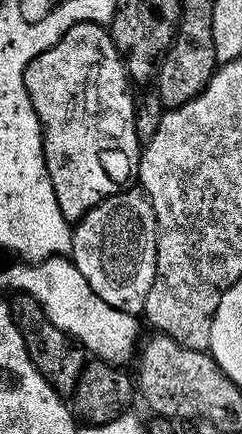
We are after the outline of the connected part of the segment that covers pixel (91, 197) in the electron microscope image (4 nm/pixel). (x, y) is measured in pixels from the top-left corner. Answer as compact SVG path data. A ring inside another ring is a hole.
M76 24L70 30L66 30L66 34L62 34L62 38L50 50L46 50L42 54L38 54L29 62L24 71L24 85L32 99L34 110L40 119L40 131L44 134L44 161L46 162L46 170L50 174L50 182L54 186L54 194L58 198L58 206L62 210L64 217L70 222L79 222L91 208L96 208L102 201L111 196L117 196L119 192L125 191L129 187L128 184L133 183L134 177L137 175L140 167L140 153L142 151L142 141L138 138L138 134L134 130L134 92L128 89L130 85L130 77L128 75L128 67L124 64L124 57L120 55L120 51L116 49L116 44L112 41L111 31L103 24Z

